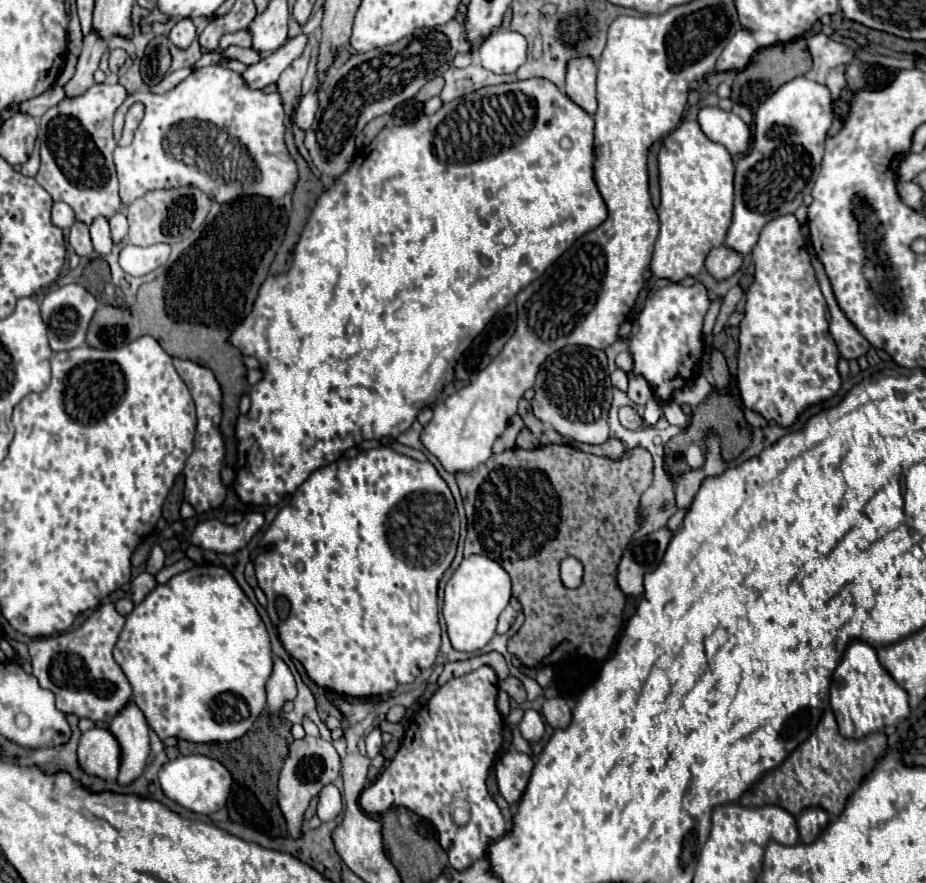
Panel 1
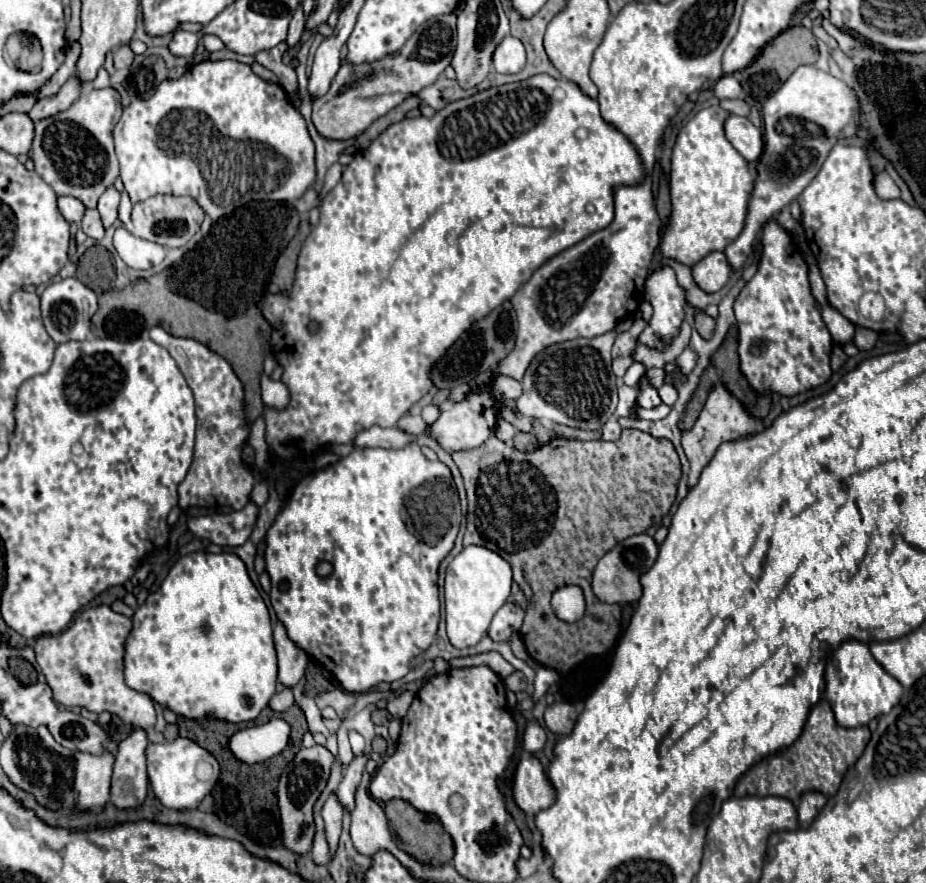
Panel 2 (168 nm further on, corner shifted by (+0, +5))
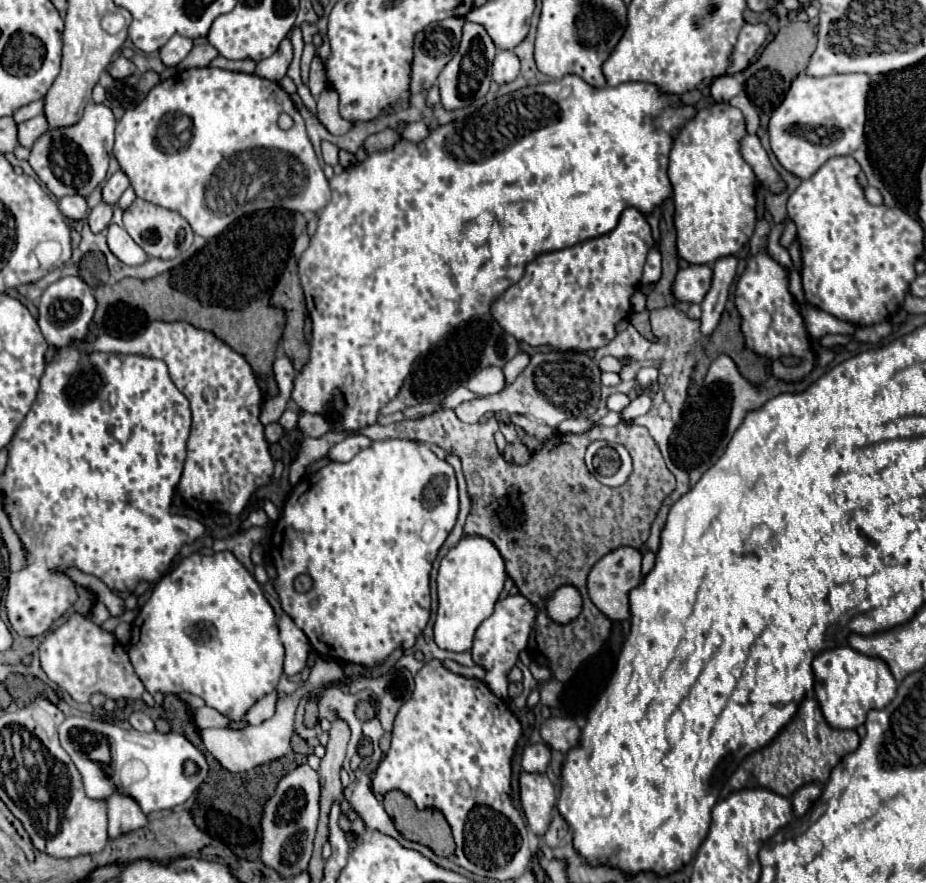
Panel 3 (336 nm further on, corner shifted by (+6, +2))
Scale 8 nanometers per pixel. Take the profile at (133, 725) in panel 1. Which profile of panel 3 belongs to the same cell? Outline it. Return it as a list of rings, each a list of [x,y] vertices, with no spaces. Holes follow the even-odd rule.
[[[115,790],[107,798],[107,810],[109,810],[109,838],[117,838],[123,832],[131,832],[147,824],[147,816],[139,808],[139,804],[135,804],[135,800],[125,792]]]

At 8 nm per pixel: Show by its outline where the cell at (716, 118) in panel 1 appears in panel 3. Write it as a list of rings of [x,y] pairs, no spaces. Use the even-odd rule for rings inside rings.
[[[751,134],[743,136],[741,142],[739,142],[739,152],[741,152],[743,160],[753,168],[755,176],[761,182],[765,182],[765,184],[771,182],[771,190],[773,192],[779,192],[783,188],[783,182],[777,178],[777,172],[773,170],[769,158],[767,158],[767,152],[763,150],[763,146],[761,146],[757,136],[751,136]]]

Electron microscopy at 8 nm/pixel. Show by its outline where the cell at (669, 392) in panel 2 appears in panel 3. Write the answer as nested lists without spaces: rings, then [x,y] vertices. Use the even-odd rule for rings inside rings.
[[[641,394],[641,396],[637,396],[635,400],[631,400],[631,404],[623,410],[623,418],[625,418],[625,420],[633,420],[633,418],[637,418],[637,416],[647,414],[651,408],[653,408],[651,396],[649,396],[649,394]]]

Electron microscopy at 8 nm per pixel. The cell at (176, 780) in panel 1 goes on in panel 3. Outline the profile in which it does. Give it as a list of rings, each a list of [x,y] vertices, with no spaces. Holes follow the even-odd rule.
[[[71,716],[65,718],[65,722],[59,726],[59,740],[65,752],[71,756],[71,760],[77,764],[89,798],[107,800],[111,792],[117,788],[119,792],[131,794],[145,814],[185,804],[191,798],[191,794],[201,786],[201,782],[207,778],[209,772],[205,756],[183,734],[175,732],[159,734],[159,732],[139,732],[133,728],[123,730],[115,724],[107,724],[101,720]],[[73,728],[85,728],[93,734],[105,736],[109,740],[111,762],[107,766],[93,762],[77,744],[73,744],[71,740]]]

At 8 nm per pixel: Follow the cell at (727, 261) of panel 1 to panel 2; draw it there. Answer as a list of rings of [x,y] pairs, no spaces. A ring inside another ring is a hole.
[[[719,251],[709,253],[705,259],[693,265],[693,279],[705,293],[719,291],[731,277],[731,267],[727,257]]]

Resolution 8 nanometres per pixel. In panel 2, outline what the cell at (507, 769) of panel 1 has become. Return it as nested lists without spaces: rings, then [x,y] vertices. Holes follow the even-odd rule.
[[[527,757],[517,765],[513,779],[513,797],[527,817],[535,817],[539,811],[551,807],[557,799],[545,767],[537,757]]]

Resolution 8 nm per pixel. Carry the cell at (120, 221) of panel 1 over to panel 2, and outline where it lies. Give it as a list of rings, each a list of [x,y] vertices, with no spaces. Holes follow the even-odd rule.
[[[123,191],[121,193],[121,207],[119,207],[119,219],[127,225],[131,219],[131,209],[133,209],[133,203],[131,203],[131,199],[129,199],[129,195]]]

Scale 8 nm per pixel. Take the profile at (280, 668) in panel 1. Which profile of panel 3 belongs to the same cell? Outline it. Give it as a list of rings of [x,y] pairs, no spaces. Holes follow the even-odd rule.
[[[285,614],[279,616],[279,636],[281,636],[281,644],[285,646],[285,660],[283,660],[283,672],[285,676],[295,676],[299,674],[305,664],[307,664],[307,656],[309,656],[309,640],[307,636],[291,622],[291,618],[287,618]]]

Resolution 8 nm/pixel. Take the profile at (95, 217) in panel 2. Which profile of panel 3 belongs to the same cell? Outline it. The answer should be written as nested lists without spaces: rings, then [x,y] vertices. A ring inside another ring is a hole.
[[[99,202],[87,216],[87,224],[89,224],[91,232],[99,234],[103,228],[107,228],[109,222],[111,222],[111,214],[113,214],[113,206],[109,206],[105,202]]]

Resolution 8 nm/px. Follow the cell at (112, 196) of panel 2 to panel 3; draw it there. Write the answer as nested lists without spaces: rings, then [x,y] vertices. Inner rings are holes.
[[[123,172],[113,174],[113,176],[105,182],[105,186],[103,186],[103,192],[101,192],[103,202],[105,202],[105,204],[117,204],[117,202],[119,202],[119,196],[127,190],[127,186],[129,186],[129,180],[127,180],[127,176],[125,176]]]

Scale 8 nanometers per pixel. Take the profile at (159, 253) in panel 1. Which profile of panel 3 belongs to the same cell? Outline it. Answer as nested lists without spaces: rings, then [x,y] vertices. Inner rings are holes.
[[[111,224],[109,226],[109,234],[107,234],[107,244],[111,248],[111,252],[127,266],[139,266],[147,262],[147,254],[143,252],[143,248],[139,248],[139,244],[135,244],[135,240],[127,234],[125,228]]]

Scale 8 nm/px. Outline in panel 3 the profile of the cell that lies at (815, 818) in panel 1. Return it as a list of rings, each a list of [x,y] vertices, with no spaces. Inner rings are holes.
[[[807,784],[807,786],[803,786],[803,788],[799,788],[795,794],[793,794],[793,812],[795,812],[795,816],[799,818],[799,816],[803,816],[809,808],[811,808],[811,804],[815,804],[817,800],[819,800],[819,796],[821,796],[821,786],[819,784]]]

